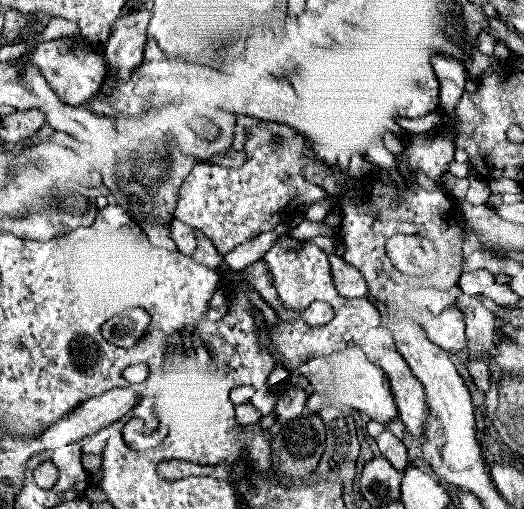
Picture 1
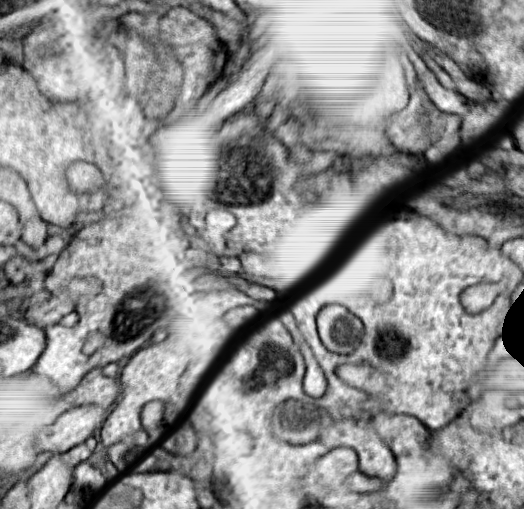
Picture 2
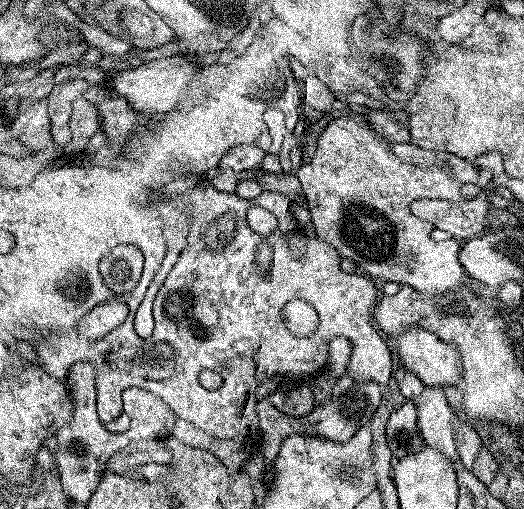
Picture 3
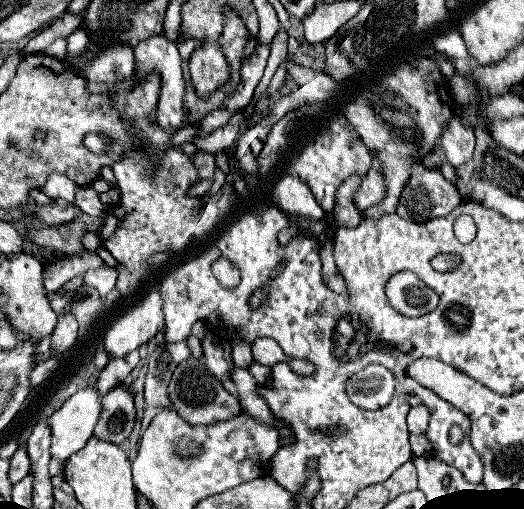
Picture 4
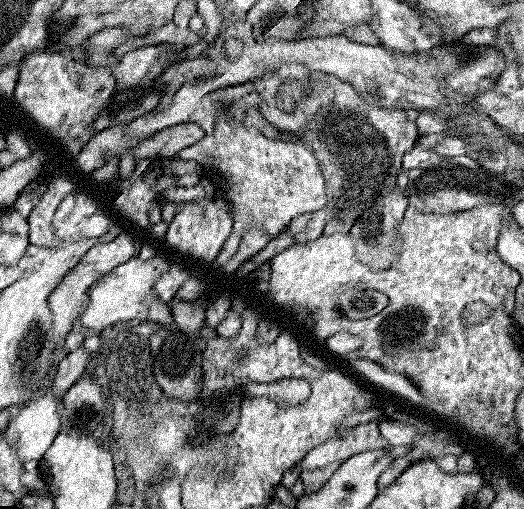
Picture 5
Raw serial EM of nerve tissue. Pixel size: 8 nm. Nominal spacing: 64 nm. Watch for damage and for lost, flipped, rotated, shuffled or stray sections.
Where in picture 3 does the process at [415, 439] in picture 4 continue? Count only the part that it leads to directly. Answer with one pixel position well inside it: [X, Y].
[118, 426]

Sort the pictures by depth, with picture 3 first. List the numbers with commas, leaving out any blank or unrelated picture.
3, 2, 4, 1, 5

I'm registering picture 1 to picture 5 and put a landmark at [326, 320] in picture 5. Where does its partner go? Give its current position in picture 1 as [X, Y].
[150, 344]

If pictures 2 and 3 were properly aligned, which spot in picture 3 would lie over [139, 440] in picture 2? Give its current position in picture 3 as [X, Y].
[349, 382]

